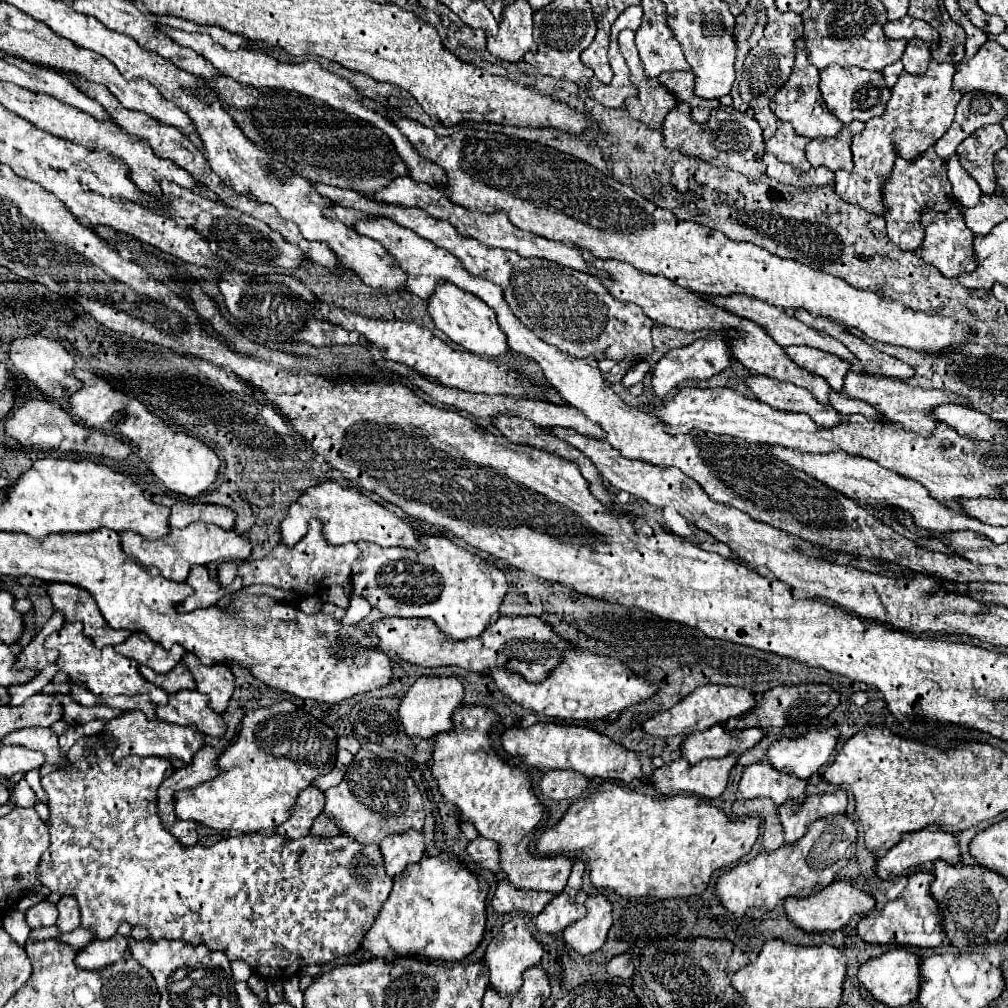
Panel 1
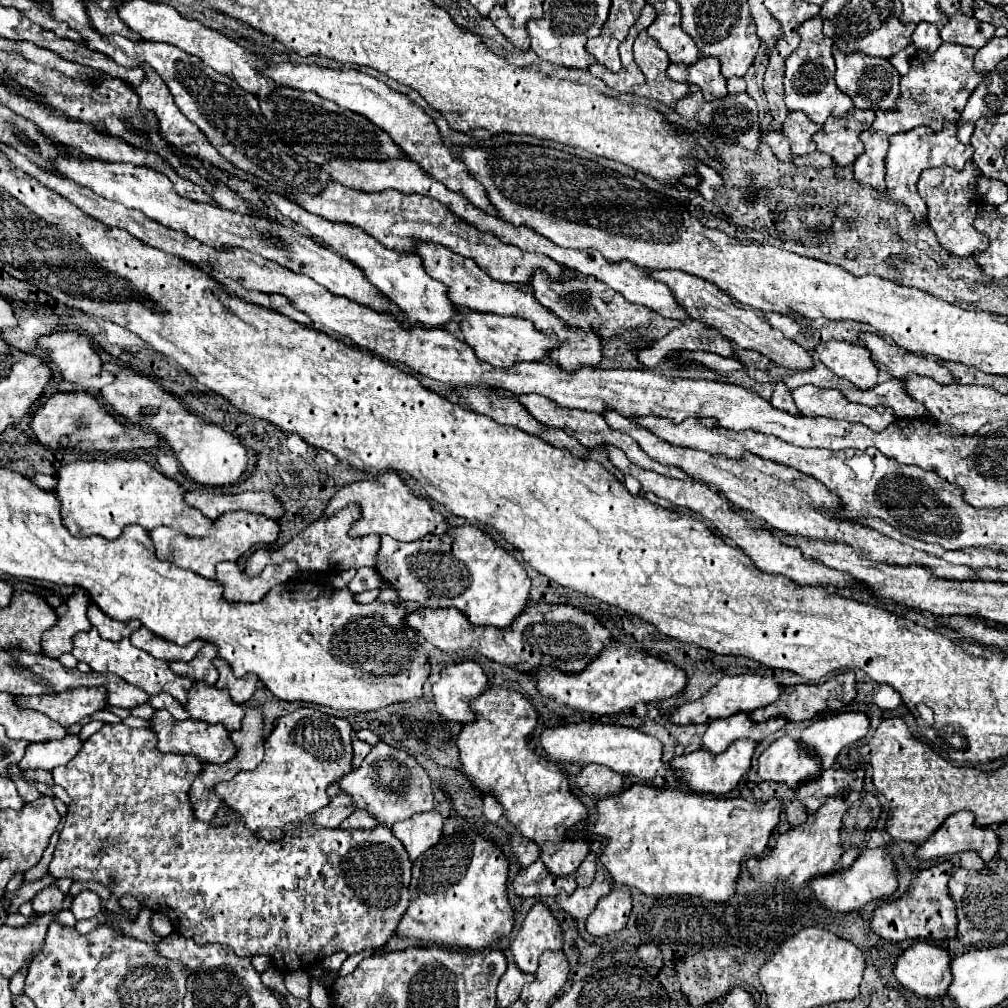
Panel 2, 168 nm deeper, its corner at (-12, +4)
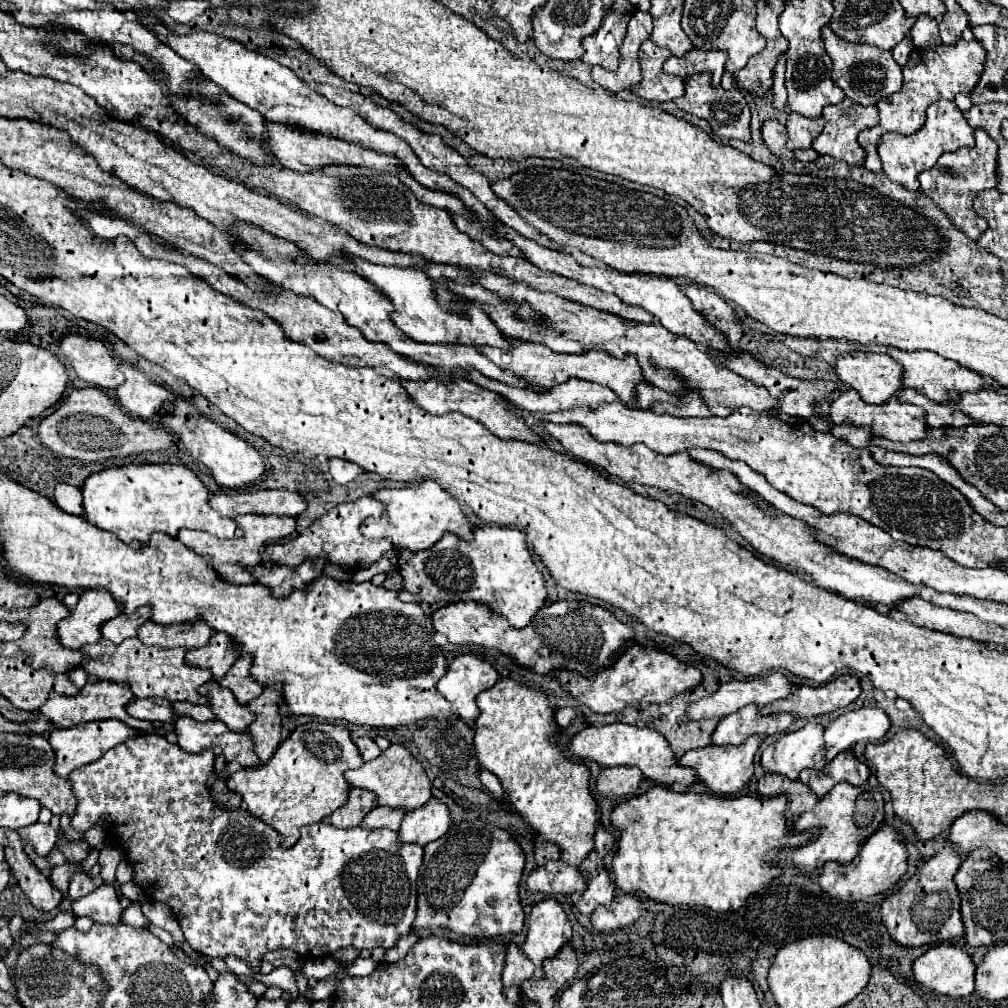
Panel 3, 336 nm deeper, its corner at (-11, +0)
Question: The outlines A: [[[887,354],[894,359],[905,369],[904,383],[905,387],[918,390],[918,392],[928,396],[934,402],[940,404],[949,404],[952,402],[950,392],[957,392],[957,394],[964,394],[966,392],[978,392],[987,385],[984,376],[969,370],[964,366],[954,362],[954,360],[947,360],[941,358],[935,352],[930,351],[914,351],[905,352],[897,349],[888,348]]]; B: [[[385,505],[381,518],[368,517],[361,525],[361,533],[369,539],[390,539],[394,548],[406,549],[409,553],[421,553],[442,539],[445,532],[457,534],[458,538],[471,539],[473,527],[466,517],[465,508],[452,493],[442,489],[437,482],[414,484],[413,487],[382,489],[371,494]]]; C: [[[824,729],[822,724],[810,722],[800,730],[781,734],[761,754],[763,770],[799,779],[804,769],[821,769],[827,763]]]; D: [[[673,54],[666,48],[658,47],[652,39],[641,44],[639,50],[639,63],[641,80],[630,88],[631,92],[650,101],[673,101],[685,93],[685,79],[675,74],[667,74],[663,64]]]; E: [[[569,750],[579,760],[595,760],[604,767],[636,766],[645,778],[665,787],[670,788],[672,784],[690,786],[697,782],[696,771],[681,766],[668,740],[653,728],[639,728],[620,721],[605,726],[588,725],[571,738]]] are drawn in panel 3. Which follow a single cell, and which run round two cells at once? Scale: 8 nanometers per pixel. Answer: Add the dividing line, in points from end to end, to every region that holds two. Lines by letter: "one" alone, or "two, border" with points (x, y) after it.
A: one
B: one
C: one
D: one
E: one

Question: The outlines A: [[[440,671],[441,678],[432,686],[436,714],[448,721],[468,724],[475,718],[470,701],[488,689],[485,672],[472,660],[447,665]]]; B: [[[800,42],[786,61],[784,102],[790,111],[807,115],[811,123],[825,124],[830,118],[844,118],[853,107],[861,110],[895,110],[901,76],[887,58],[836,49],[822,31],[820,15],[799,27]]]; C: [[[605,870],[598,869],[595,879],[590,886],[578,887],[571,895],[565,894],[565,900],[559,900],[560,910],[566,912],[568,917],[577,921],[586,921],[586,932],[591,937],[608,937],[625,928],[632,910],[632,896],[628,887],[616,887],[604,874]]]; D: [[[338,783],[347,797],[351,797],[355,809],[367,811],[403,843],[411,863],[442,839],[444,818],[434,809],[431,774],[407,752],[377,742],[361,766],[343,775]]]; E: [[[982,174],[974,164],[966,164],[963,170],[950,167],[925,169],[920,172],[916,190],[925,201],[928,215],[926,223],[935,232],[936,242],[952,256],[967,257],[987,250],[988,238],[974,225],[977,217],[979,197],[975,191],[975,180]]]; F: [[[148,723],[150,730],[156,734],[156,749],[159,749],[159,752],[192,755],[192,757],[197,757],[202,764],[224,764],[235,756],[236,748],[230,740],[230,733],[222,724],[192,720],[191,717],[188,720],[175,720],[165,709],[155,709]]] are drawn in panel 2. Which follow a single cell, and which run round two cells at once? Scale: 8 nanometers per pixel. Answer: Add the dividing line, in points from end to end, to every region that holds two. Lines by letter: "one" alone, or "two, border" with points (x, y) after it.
A: one
B: two, border (835, 48), (833, 50), (835, 63), (833, 78), (835, 84), (850, 97), (854, 106)
C: two, border (613, 886), (596, 902), (596, 906), (588, 914), (586, 921)
D: two, border (434, 809), (417, 812), (407, 819), (396, 821), (389, 828)
E: one
F: one

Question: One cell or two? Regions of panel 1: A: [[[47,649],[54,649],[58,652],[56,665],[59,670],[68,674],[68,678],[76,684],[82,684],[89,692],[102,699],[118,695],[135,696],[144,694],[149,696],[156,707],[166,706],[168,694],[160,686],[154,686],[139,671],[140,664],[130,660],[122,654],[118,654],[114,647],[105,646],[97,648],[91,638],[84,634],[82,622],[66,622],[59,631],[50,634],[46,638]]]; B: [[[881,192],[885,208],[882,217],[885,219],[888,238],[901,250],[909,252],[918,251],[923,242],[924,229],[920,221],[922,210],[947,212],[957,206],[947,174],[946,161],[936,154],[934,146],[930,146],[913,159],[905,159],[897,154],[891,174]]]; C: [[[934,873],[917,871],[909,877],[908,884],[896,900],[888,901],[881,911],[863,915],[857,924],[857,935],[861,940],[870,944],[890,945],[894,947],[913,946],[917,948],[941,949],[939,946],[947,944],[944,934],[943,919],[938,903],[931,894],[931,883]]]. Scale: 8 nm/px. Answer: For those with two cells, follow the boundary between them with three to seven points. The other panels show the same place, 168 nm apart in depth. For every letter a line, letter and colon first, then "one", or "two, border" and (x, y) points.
A: one
B: one
C: one

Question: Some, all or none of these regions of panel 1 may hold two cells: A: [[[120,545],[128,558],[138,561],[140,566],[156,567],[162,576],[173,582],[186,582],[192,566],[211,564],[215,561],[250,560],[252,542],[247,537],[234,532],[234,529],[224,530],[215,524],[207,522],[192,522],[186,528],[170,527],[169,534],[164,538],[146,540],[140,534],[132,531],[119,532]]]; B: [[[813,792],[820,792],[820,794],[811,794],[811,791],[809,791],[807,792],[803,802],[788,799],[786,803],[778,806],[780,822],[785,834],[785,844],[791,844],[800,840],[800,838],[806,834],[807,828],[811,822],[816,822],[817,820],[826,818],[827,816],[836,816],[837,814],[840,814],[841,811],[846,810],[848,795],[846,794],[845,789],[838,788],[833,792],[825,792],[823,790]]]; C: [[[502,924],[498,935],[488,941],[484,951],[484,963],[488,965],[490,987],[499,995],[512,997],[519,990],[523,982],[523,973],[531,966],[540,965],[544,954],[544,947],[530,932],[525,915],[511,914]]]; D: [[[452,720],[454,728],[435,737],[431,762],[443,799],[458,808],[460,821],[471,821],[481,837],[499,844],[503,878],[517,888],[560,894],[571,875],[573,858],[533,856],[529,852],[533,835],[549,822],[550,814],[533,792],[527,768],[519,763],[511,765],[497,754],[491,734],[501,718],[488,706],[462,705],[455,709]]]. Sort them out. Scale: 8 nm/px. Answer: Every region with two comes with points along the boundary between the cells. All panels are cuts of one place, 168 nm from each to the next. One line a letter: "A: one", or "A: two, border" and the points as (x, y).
A: one
B: one
C: one
D: one

